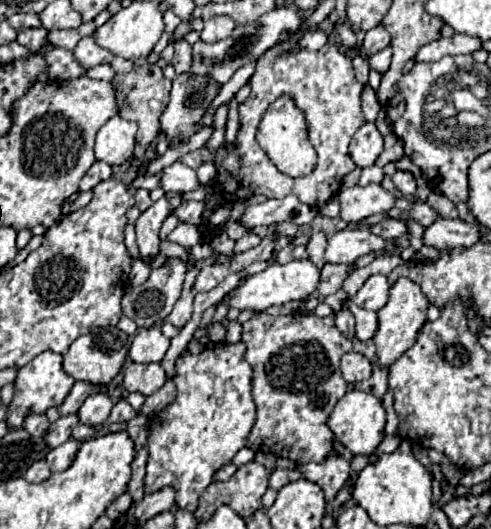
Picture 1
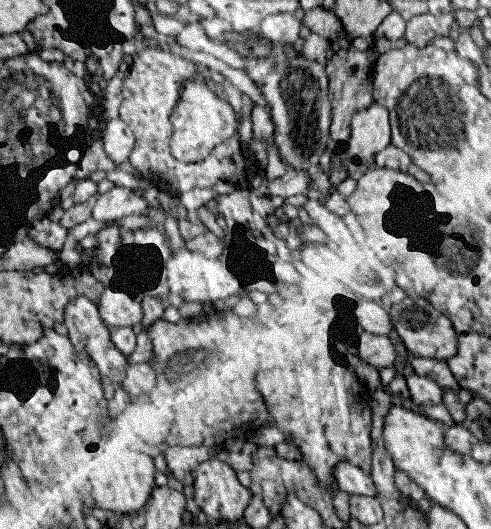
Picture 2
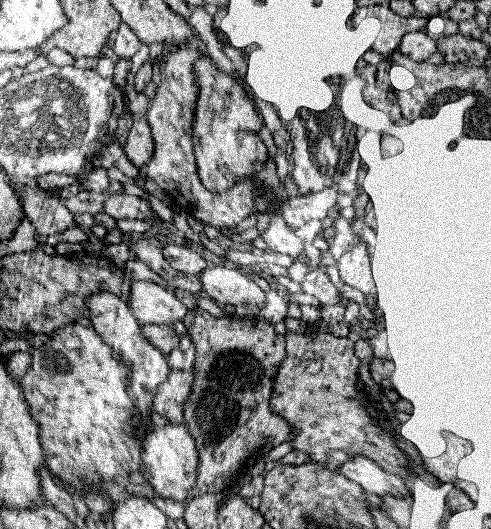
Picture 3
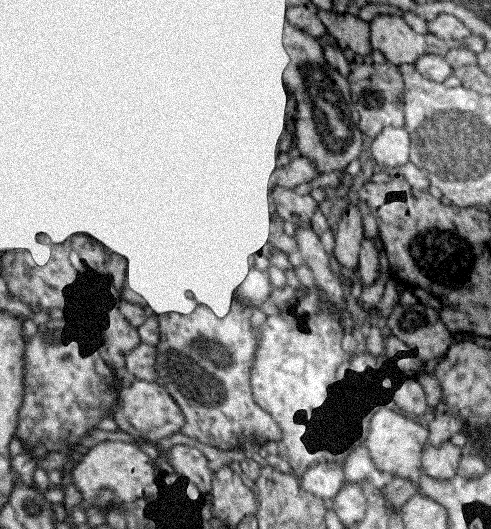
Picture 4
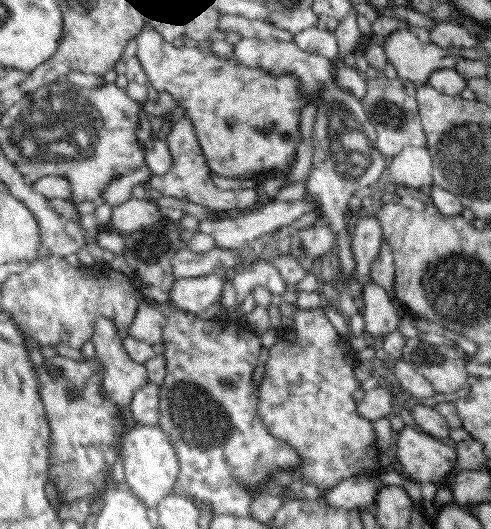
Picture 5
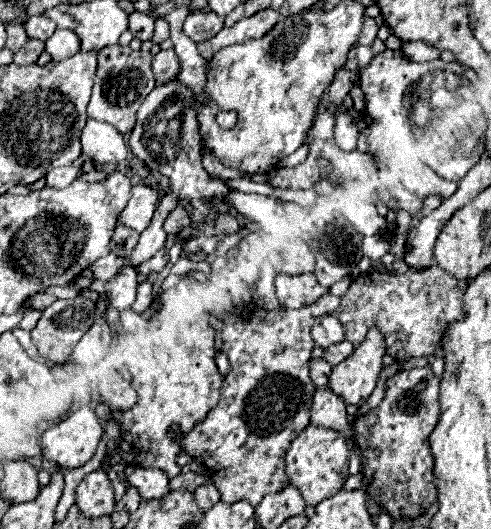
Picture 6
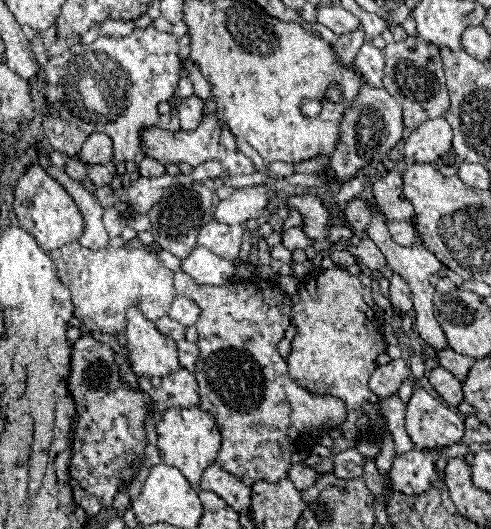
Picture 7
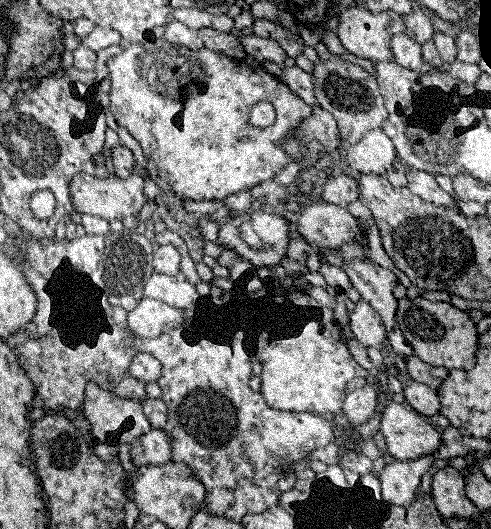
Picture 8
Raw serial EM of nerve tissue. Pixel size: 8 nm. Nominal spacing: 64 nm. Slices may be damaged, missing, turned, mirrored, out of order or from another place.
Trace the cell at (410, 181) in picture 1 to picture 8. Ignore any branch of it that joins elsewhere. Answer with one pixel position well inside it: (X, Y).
(96, 225)

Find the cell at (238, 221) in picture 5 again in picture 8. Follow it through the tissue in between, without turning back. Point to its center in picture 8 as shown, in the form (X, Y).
(167, 260)

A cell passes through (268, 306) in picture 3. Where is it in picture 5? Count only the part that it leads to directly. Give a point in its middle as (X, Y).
(259, 320)

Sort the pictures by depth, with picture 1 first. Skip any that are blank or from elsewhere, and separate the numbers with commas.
1, 2, 3, 4, 5, 6, 7, 8

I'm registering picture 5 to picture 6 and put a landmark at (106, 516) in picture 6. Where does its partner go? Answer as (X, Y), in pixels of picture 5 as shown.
(384, 524)

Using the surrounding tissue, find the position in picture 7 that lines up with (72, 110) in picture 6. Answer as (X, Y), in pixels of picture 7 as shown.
(461, 106)

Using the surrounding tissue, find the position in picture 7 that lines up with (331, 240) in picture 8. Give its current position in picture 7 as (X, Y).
(376, 226)

